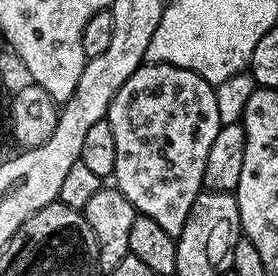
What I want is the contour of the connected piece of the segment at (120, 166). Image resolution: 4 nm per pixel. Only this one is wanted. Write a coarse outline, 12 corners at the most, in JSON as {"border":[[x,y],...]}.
{"border":[[142,62],[115,93],[111,179],[181,235],[222,126],[214,84]]}

